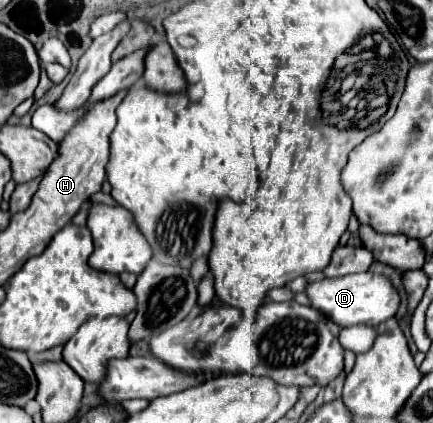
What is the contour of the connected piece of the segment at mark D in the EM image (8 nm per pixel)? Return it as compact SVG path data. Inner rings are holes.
M370 271L352 273L352 275L344 275L344 277L332 277L332 279L324 277L322 281L308 283L306 295L314 309L322 311L328 319L332 319L340 327L348 327L348 325L376 327L378 323L386 321L388 317L394 317L398 303L400 303L400 297L398 297L396 289L392 287L392 283L386 277L370 273Z

